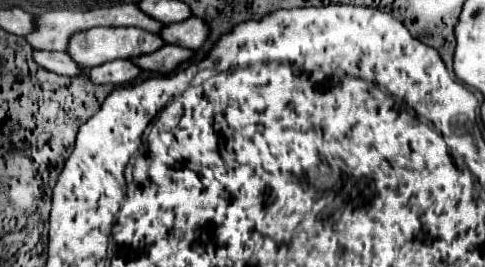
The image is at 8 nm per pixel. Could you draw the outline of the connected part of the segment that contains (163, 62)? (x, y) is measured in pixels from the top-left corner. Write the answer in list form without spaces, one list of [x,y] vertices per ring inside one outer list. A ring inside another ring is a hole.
[[[164,44],[160,50],[154,50],[152,54],[140,54],[136,58],[130,58],[130,62],[134,62],[142,70],[150,70],[150,72],[158,72],[158,74],[170,74],[176,70],[178,64],[190,60],[192,56],[194,56],[194,52],[188,48]]]

